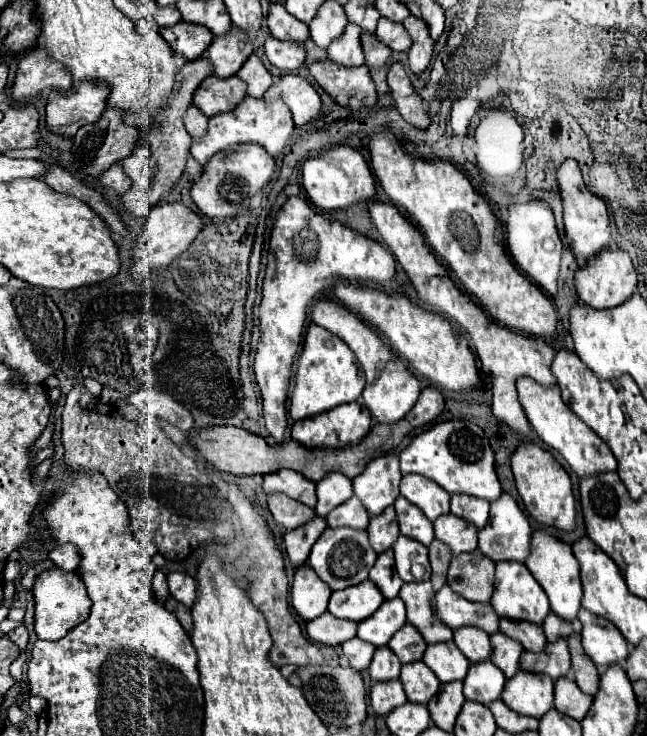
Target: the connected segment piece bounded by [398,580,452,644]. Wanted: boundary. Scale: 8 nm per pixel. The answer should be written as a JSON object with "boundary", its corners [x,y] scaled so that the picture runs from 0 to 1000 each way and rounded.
{"boundary":[[[665,788],[658,791],[634,791],[618,799],[615,807],[631,832],[631,845],[646,853],[652,867],[662,875],[674,875],[683,870],[699,870],[699,853],[689,851],[671,832],[668,815],[671,815],[671,802]]]}

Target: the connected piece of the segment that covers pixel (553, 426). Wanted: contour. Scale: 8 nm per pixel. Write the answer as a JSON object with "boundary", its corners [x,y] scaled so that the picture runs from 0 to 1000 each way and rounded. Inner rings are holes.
{"boundary":[[[807,511],[798,516],[798,527],[801,527],[801,541],[813,560],[813,568],[825,579],[825,584],[832,587],[838,601],[844,606],[856,609],[859,614],[866,614],[869,622],[878,628],[878,633],[893,647],[915,647],[915,644],[952,639],[952,622],[943,614],[943,609],[887,560],[881,560],[881,552],[866,538],[862,522],[838,524],[828,516]]]}

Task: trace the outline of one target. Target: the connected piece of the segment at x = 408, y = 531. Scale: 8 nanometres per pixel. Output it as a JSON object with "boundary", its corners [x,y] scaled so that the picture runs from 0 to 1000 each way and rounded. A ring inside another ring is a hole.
{"boundary":[[[624,674],[612,677],[612,682],[609,682],[612,696],[615,696],[615,688],[618,688],[618,698],[615,698],[618,723],[631,731],[640,731],[640,734],[652,736],[655,742],[665,742],[665,736],[671,734],[668,709],[658,707],[655,696],[646,693],[640,685],[634,685]]]}

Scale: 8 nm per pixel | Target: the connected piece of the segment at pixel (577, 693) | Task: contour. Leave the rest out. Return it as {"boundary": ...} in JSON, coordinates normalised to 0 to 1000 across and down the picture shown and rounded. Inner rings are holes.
{"boundary":[[[872,918],[856,929],[856,959],[862,967],[900,978],[915,959],[915,946],[903,943],[884,921]]]}

